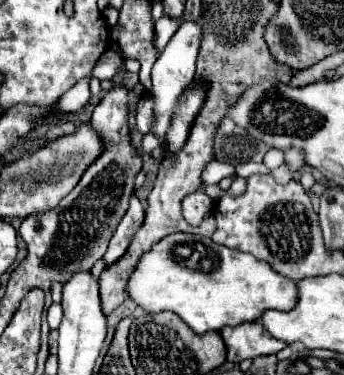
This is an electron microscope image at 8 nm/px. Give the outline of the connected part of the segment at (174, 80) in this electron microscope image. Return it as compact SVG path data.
M194 20L182 22L178 32L170 38L170 42L160 52L160 56L152 68L152 96L154 96L154 106L156 106L156 122L154 122L152 132L158 138L162 138L164 132L168 130L168 116L172 112L172 104L176 102L176 96L182 90L186 90L196 76L196 56L200 52L200 40L202 40L200 24Z

